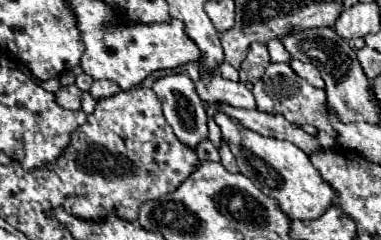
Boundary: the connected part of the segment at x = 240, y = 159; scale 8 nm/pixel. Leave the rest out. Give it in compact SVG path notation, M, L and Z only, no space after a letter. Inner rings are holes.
M223 111L215 113L215 123L221 127L221 135L225 143L229 145L231 153L235 155L239 173L249 177L257 189L261 189L265 195L273 197L279 205L279 209L289 219L315 219L315 215L321 215L331 207L331 199L335 197L335 189L323 183L319 171L311 165L309 157L299 151L289 141L279 141L271 137L263 137L247 127L243 127L237 119L225 115Z

